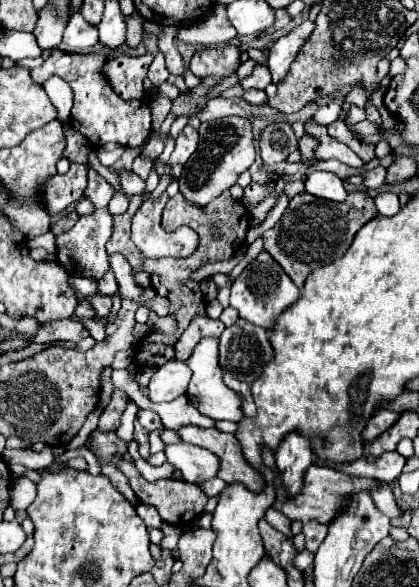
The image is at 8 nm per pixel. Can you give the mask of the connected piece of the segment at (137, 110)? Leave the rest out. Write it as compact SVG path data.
M53 50L51 56L39 68L31 70L31 78L37 80L39 84L43 84L51 76L59 76L71 86L71 90L75 94L71 122L73 122L75 130L85 134L95 148L99 148L107 142L115 142L115 144L121 144L127 148L139 148L151 132L151 110L147 106L149 98L123 100L121 96L117 96L115 90L111 88L109 80L105 78L105 74L101 72L103 66L107 64L107 60L109 60L109 56L103 52L69 54L63 50Z

